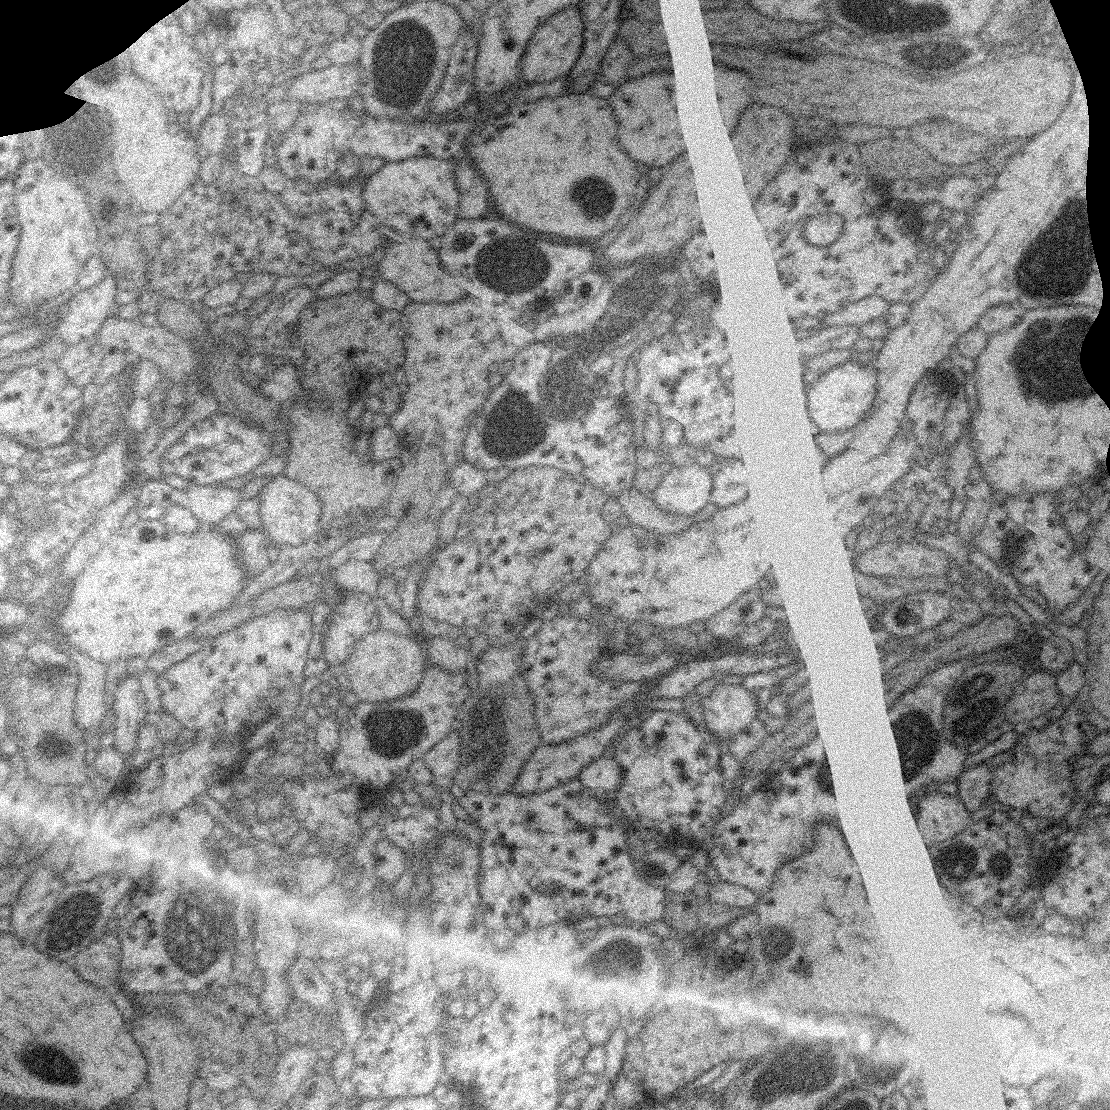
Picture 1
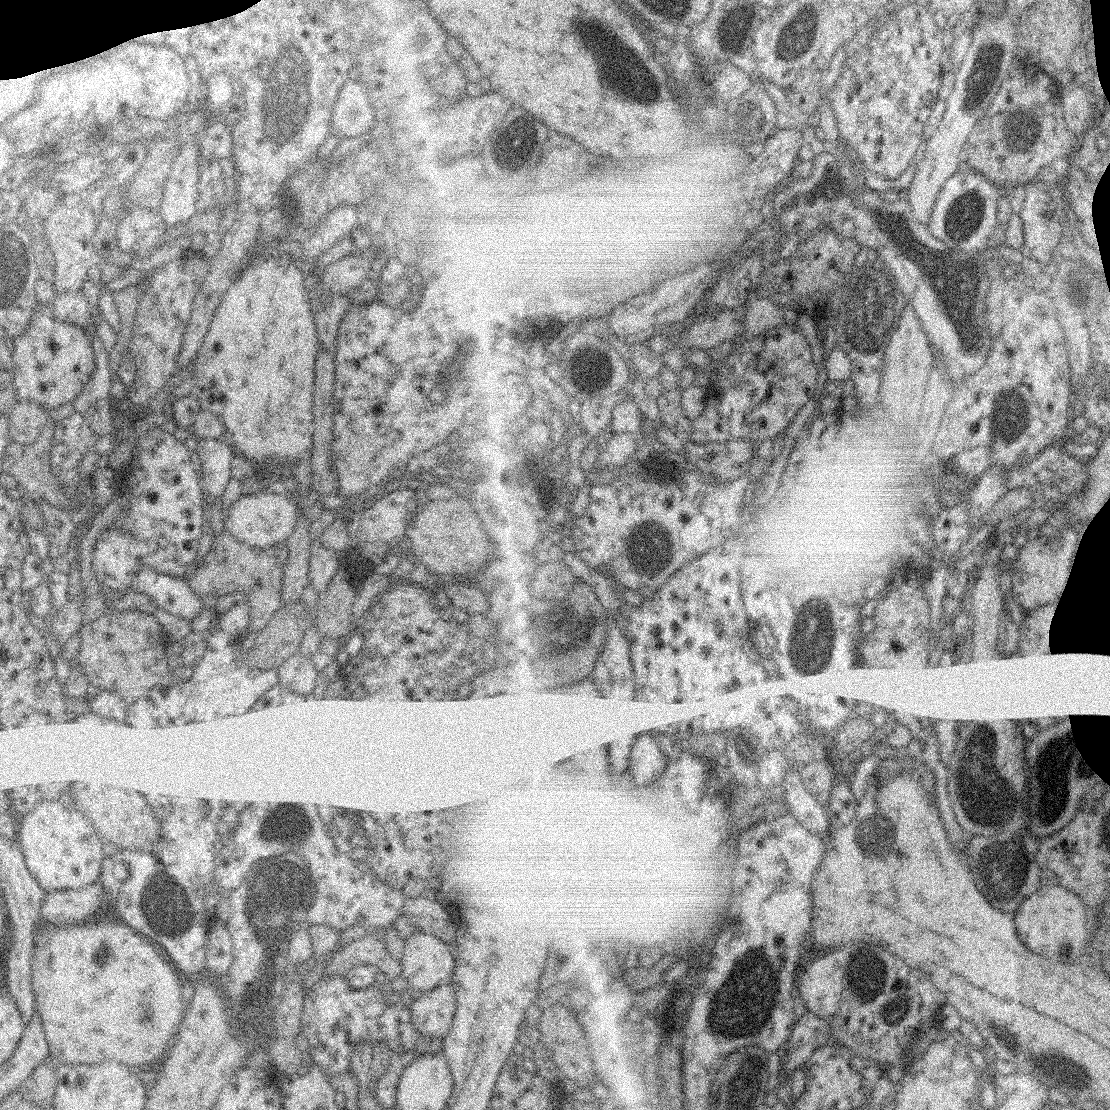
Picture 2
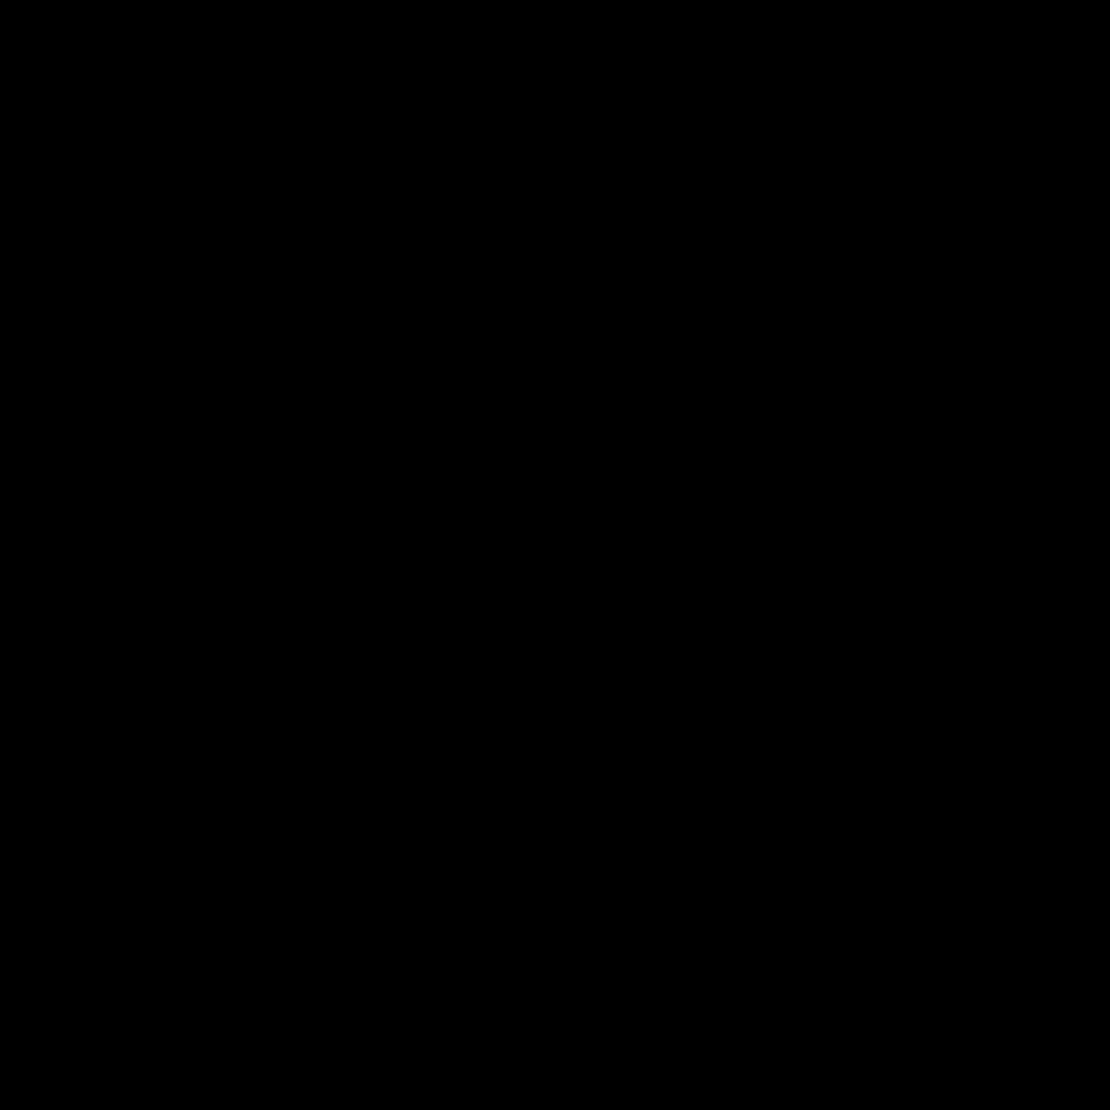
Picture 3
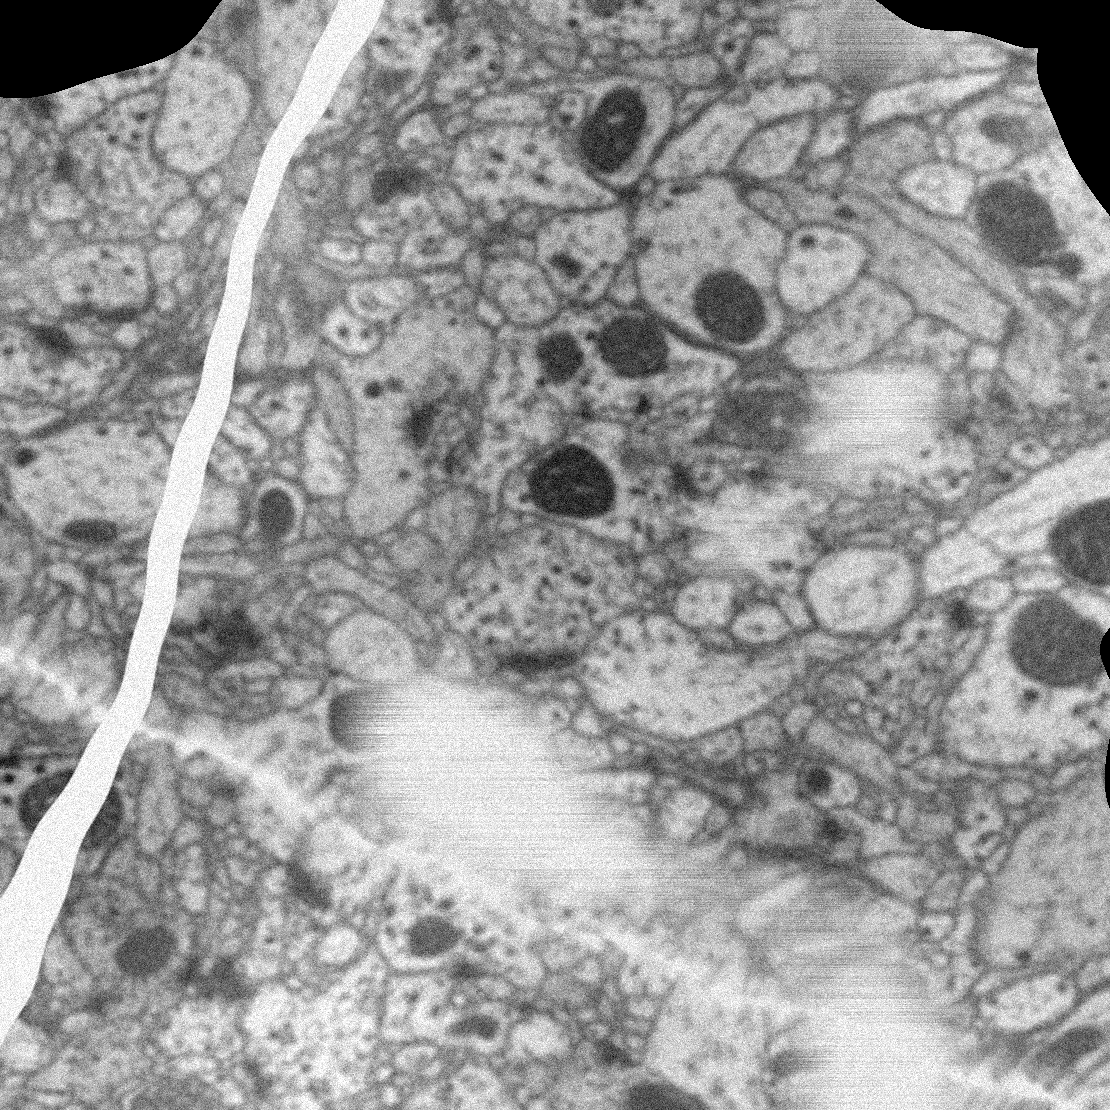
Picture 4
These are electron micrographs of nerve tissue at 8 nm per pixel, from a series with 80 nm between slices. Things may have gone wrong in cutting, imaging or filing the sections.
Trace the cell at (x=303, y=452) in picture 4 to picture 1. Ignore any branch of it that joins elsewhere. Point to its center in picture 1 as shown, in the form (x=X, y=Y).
(x=290, y=513)

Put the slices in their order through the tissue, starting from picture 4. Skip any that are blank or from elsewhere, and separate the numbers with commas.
4, 1, 2

